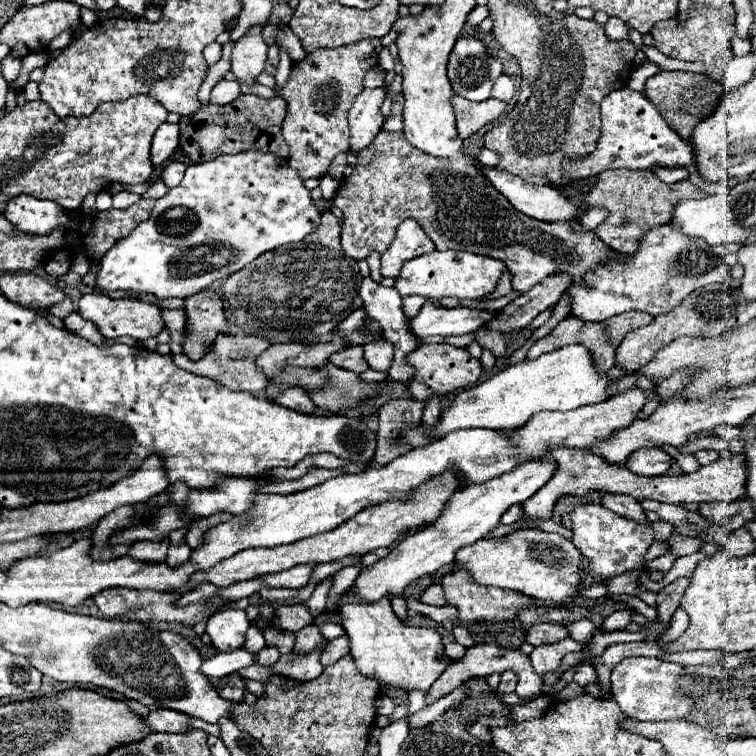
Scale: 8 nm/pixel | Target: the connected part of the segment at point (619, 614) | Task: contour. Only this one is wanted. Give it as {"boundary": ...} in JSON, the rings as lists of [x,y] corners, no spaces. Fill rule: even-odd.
{"boundary":[[[631,608],[617,610],[615,614],[611,614],[611,616],[603,622],[603,628],[607,628],[607,630],[625,630],[625,626],[631,622],[631,616],[633,616],[633,610],[631,610]]]}

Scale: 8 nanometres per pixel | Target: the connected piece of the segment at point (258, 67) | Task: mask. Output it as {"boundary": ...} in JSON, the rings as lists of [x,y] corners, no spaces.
{"boundary":[[[253,24],[235,44],[233,44],[233,74],[239,82],[253,84],[255,76],[263,72],[269,46],[261,38],[263,24]]]}

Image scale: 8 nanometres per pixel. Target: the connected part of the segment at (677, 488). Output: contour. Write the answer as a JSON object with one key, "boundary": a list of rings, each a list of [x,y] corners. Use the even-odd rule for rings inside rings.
{"boundary":[[[555,446],[549,450],[549,456],[559,464],[557,474],[541,488],[535,496],[525,500],[523,504],[523,520],[531,522],[531,528],[537,526],[537,522],[551,518],[555,502],[563,496],[583,496],[585,492],[609,492],[609,494],[627,494],[635,500],[657,500],[657,502],[669,502],[669,504],[689,504],[689,502],[735,502],[739,498],[745,498],[745,484],[747,484],[747,472],[745,472],[745,456],[735,454],[731,458],[719,458],[707,466],[701,466],[693,474],[681,474],[681,476],[639,476],[633,474],[627,468],[609,464],[601,456],[595,456],[593,452],[585,448],[565,448]]]}

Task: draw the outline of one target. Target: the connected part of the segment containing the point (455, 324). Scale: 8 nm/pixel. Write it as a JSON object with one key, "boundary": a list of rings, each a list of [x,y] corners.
{"boundary":[[[427,302],[421,312],[409,320],[419,340],[427,336],[457,336],[469,334],[487,324],[495,316],[495,310],[471,310],[465,306],[443,308],[441,304]]]}

